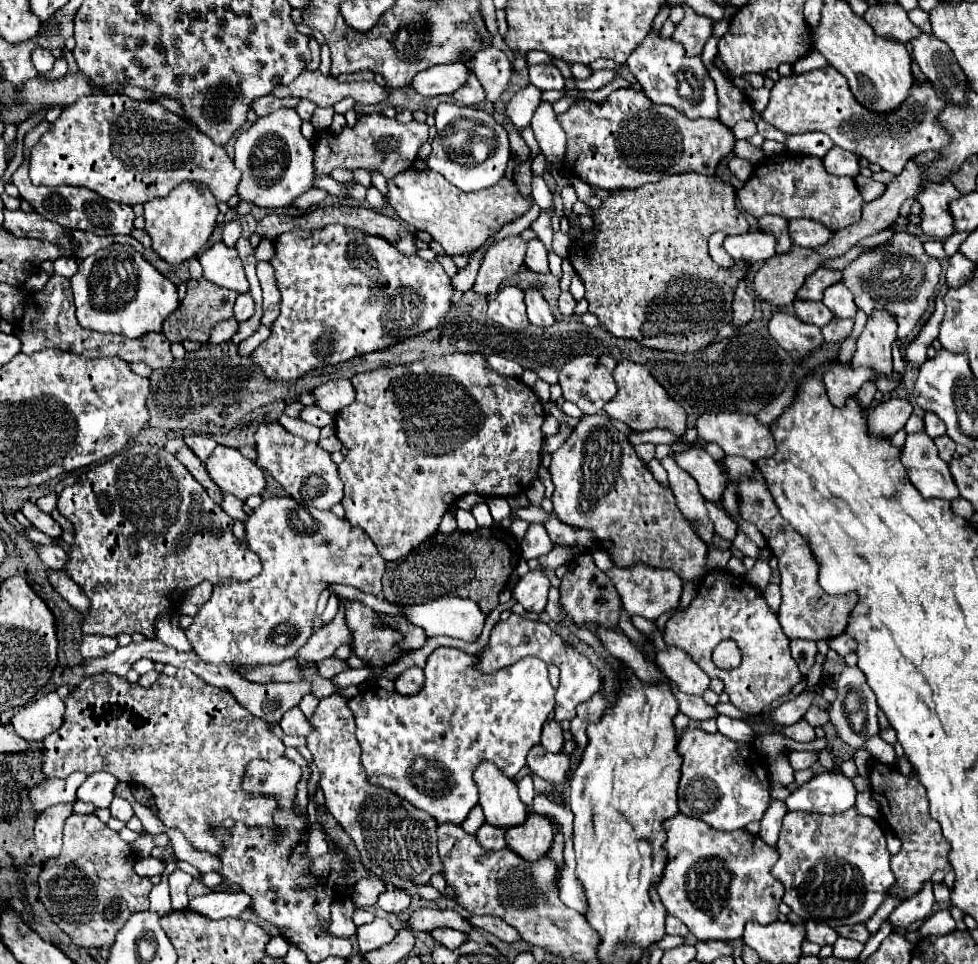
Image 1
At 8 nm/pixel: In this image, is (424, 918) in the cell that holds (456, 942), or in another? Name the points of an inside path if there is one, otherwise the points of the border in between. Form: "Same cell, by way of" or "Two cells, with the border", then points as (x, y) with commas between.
Two cells, with the border (429, 935), (438, 928), (447, 927), (455, 928), (459, 931), (471, 934)

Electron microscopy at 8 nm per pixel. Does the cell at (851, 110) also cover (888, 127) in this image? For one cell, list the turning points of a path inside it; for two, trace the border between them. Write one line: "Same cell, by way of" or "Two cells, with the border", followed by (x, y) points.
Same cell, by way of (867, 126)

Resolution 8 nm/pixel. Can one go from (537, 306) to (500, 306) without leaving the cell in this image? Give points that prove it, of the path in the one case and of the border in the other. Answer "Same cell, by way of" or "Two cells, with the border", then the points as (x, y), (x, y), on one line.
Two cells, with the border (525, 293), (525, 303), (527, 306), (527, 317), (529, 320), (529, 325)

